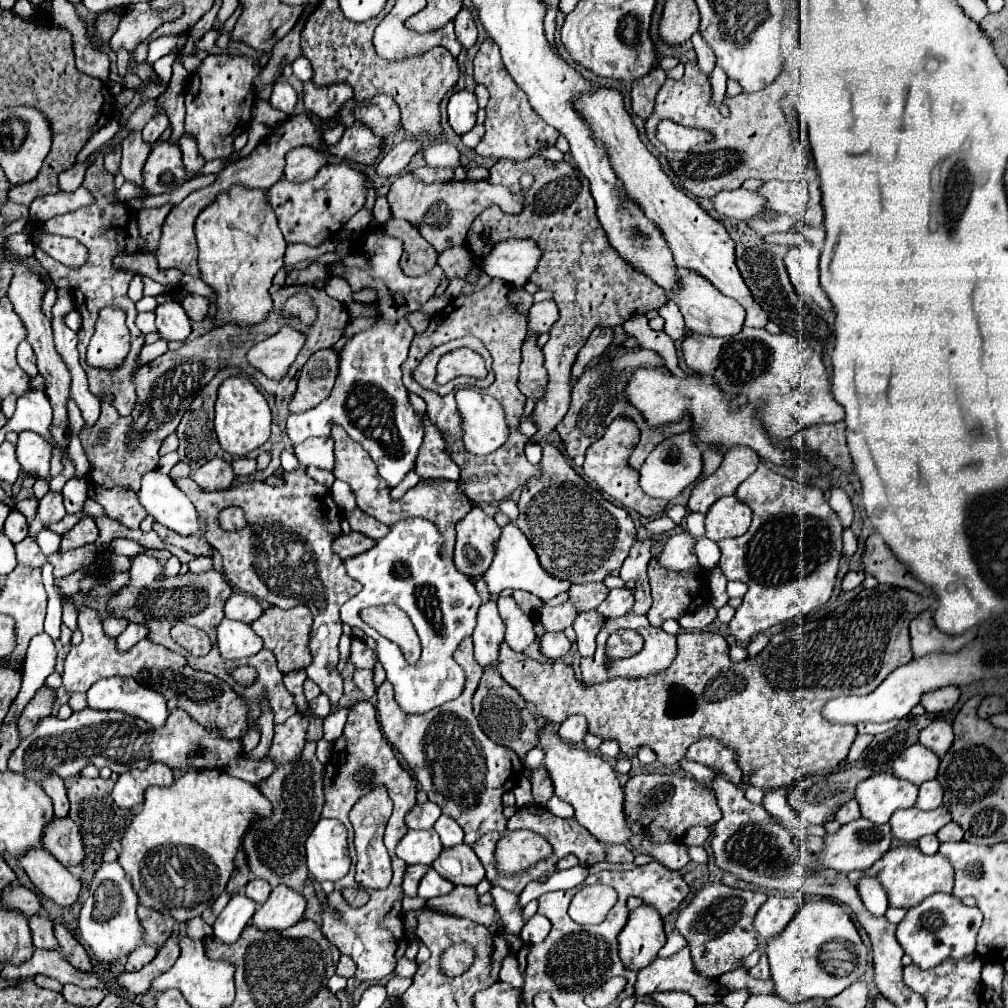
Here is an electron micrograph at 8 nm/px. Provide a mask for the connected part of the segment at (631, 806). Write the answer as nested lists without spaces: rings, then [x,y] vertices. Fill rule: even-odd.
[[[637,774],[627,780],[623,786],[625,802],[623,812],[633,826],[641,822],[643,836],[649,836],[651,844],[663,842],[677,842],[685,836],[685,832],[693,826],[707,826],[711,828],[721,820],[721,810],[717,806],[715,794],[705,790],[695,778],[681,778],[681,776],[667,776],[667,774]]]

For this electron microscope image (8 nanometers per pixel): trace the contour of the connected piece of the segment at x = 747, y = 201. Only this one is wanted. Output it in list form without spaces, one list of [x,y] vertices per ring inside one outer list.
[[[743,188],[715,194],[711,202],[721,218],[733,220],[747,220],[751,216],[757,216],[765,208],[765,200],[757,192],[749,192]]]

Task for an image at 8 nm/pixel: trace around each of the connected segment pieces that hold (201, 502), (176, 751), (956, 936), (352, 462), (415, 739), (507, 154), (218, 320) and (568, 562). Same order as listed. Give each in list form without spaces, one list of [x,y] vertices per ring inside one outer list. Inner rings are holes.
[[[303,466],[295,472],[285,472],[283,478],[287,484],[281,488],[267,486],[261,480],[251,480],[233,490],[215,494],[203,492],[191,478],[179,478],[175,484],[195,504],[199,516],[205,516],[205,538],[215,550],[219,550],[225,578],[231,586],[255,598],[263,596],[271,606],[277,608],[293,608],[303,604],[313,612],[313,630],[309,642],[313,662],[305,672],[321,688],[321,692],[327,694],[331,706],[337,706],[343,688],[343,678],[337,670],[337,644],[341,638],[339,608],[349,598],[359,594],[361,586],[345,574],[341,558],[331,550],[335,534],[341,532],[339,516],[343,516],[343,512],[333,502],[329,488],[307,478]],[[225,504],[235,504],[245,510],[247,526],[243,530],[225,532],[219,528],[215,506]]]
[[[85,708],[73,712],[67,720],[55,716],[41,718],[35,724],[31,736],[19,742],[9,758],[9,770],[23,774],[33,782],[43,782],[51,772],[59,778],[71,778],[79,774],[87,764],[97,768],[109,766],[115,774],[123,774],[131,768],[147,768],[147,764],[161,760],[169,768],[219,768],[225,770],[227,764],[243,754],[241,738],[227,740],[221,736],[221,730],[207,728],[197,720],[189,718],[187,712],[175,708],[169,712],[167,722],[161,728],[155,728],[139,718],[131,718],[119,712],[99,712]]]
[[[937,892],[925,898],[919,906],[909,908],[905,918],[897,924],[897,942],[911,956],[913,964],[921,970],[933,970],[945,960],[961,960],[975,952],[977,930],[983,922],[983,914],[977,908],[965,906],[953,894]]]
[[[331,426],[331,438],[335,440],[335,446],[339,450],[335,450],[335,470],[333,474],[339,480],[349,482],[351,490],[357,496],[357,506],[365,512],[371,514],[373,518],[377,518],[379,522],[393,526],[399,520],[409,520],[409,518],[425,518],[429,522],[433,522],[437,526],[437,530],[443,536],[443,550],[441,554],[445,558],[453,556],[453,546],[455,546],[455,522],[459,518],[463,518],[463,514],[467,514],[473,508],[473,502],[463,494],[463,490],[459,488],[459,482],[453,480],[445,480],[445,478],[437,478],[437,480],[421,480],[417,486],[413,486],[411,490],[405,492],[403,498],[393,500],[391,498],[391,488],[383,482],[383,478],[377,472],[375,462],[371,460],[371,456],[363,450],[363,446],[355,440],[351,440],[347,436],[347,432],[341,426]]]
[[[469,636],[457,646],[455,660],[463,666],[466,676],[462,700],[446,702],[427,714],[407,714],[397,706],[393,686],[386,680],[377,690],[377,714],[389,744],[403,754],[421,790],[431,802],[441,806],[443,814],[459,822],[465,830],[465,842],[473,844],[483,834],[501,830],[505,822],[501,796],[517,784],[523,774],[523,764],[513,750],[497,746],[487,738],[473,714],[471,698],[483,668],[473,658],[473,640]]]
[[[487,38],[481,44],[473,60],[473,78],[475,82],[485,84],[485,88],[489,90],[489,104],[485,108],[487,110],[485,134],[475,146],[477,156],[489,156],[497,160],[507,158],[517,162],[541,154],[543,148],[555,146],[555,138],[559,136],[559,132],[553,126],[549,126],[539,114],[535,114],[527,100],[527,94],[523,94],[523,90],[519,90],[519,86],[515,86],[513,78],[507,74],[503,60],[499,56],[499,48],[491,38]]]
[[[235,186],[223,192],[203,214],[199,214],[195,238],[199,246],[201,280],[215,292],[215,326],[237,324],[249,330],[263,322],[273,310],[269,288],[273,276],[283,266],[283,252],[287,246],[275,222],[275,214],[271,214],[271,208],[267,206],[265,190]]]
[[[543,446],[539,466],[541,474],[525,484],[517,502],[517,528],[527,536],[541,566],[553,578],[581,584],[603,582],[613,570],[621,568],[631,546],[637,542],[633,518],[625,508],[611,504],[599,492],[591,490],[555,446]]]

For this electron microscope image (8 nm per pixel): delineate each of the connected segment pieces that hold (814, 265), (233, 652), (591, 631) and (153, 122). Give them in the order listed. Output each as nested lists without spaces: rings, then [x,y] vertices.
[[[809,242],[791,246],[785,254],[785,268],[797,294],[805,294],[813,298],[823,310],[829,310],[831,302],[819,286],[819,254],[819,248],[811,246]]]
[[[223,618],[217,626],[217,648],[223,658],[247,658],[263,648],[263,640],[253,634],[249,624]]]
[[[597,610],[593,612],[579,612],[573,620],[573,630],[576,633],[578,651],[583,657],[593,655],[596,650],[596,637],[605,624],[605,616]]]
[[[157,114],[157,116],[153,116],[153,118],[145,124],[145,128],[143,128],[143,140],[153,144],[153,142],[157,142],[157,138],[159,138],[167,128],[169,128],[167,116],[165,116],[165,114]]]

